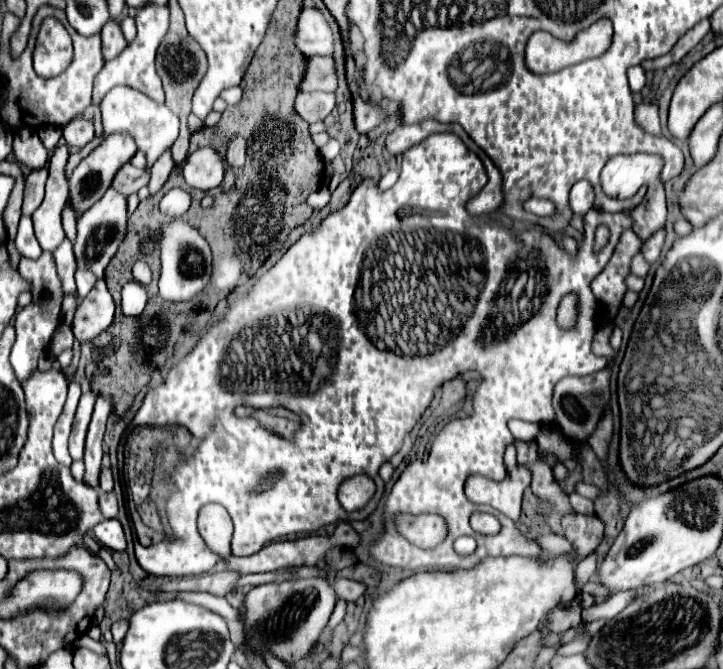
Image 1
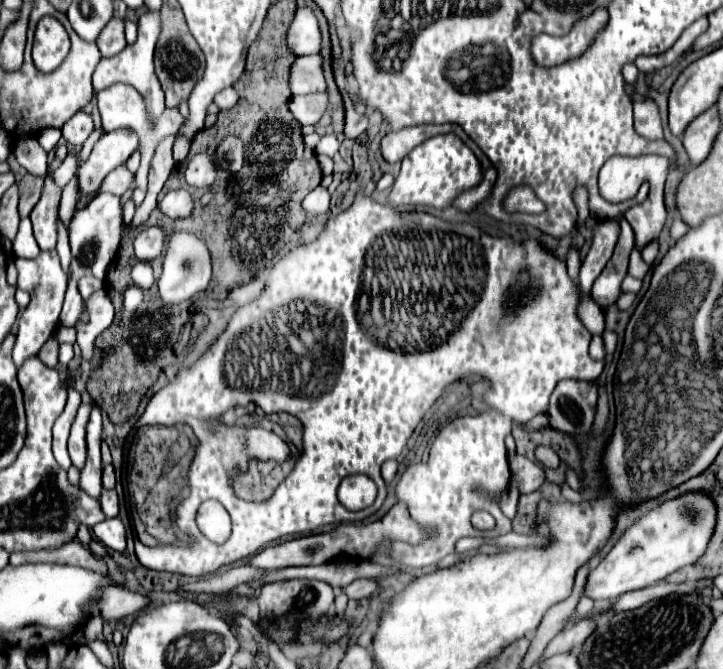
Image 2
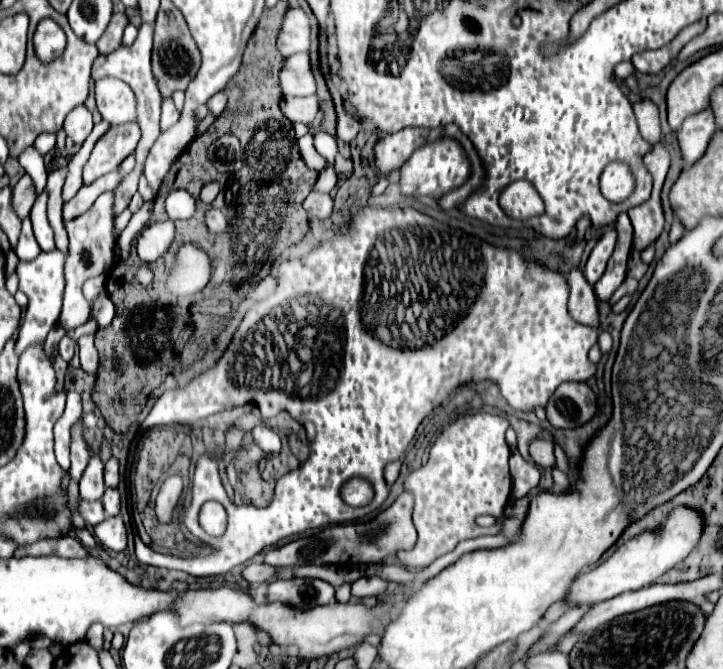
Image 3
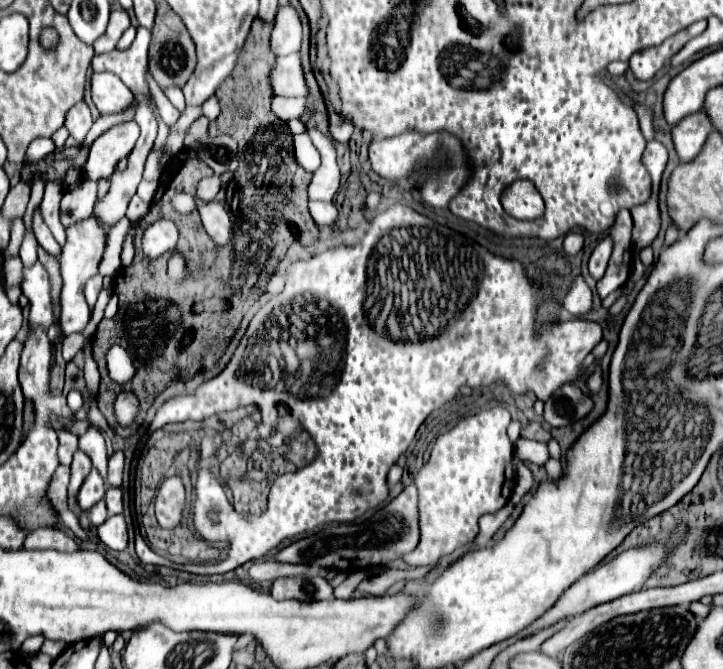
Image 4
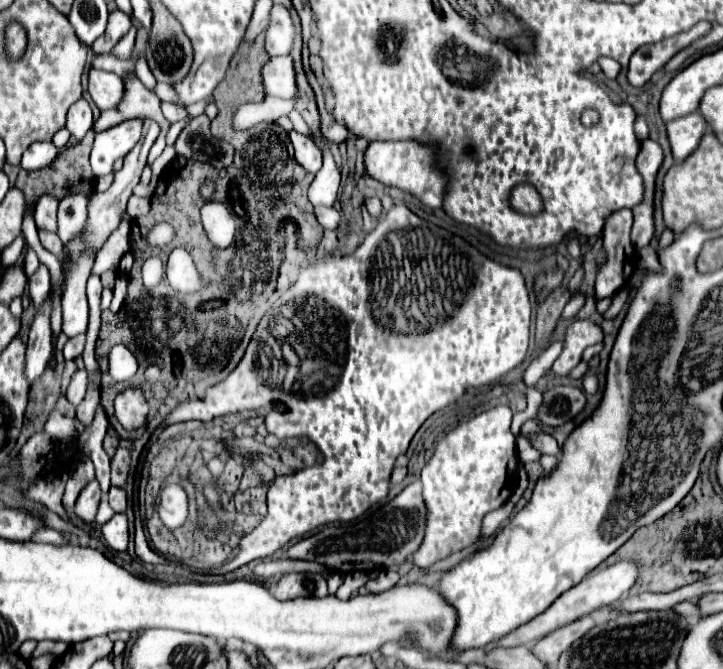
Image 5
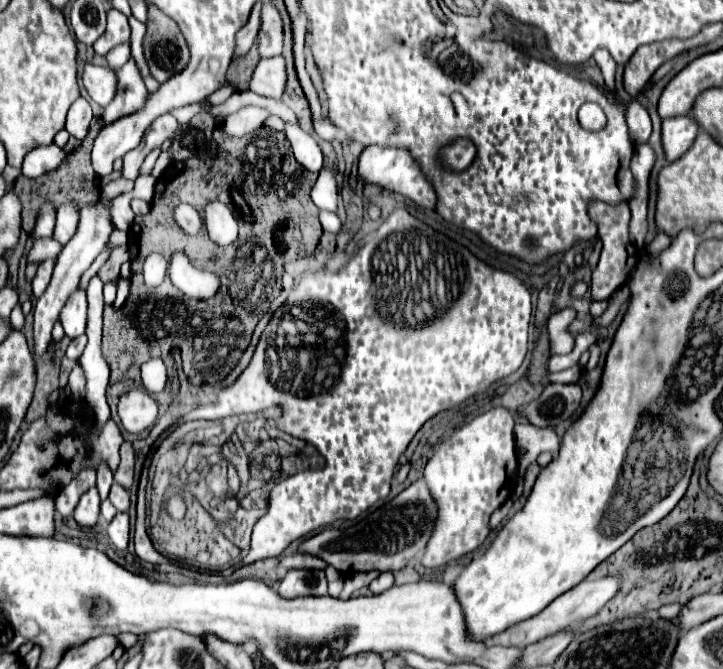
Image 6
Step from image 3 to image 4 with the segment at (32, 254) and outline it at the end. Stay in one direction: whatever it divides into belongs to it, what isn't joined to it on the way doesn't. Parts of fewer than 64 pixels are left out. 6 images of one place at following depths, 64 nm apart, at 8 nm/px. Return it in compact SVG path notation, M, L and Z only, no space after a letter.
M26 232L24 242L22 242L22 248L20 248L20 258L22 258L22 262L24 262L24 268L30 268L30 266L38 260L36 246L38 246L38 242L36 242L34 234L32 234L32 232Z

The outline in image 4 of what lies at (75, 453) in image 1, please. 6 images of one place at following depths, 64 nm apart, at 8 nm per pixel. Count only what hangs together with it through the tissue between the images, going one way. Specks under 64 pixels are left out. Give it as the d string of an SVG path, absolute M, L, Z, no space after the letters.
M76 452L74 460L72 460L72 476L70 476L70 484L68 484L68 496L76 496L82 482L86 480L88 472L92 470L92 462L84 452Z

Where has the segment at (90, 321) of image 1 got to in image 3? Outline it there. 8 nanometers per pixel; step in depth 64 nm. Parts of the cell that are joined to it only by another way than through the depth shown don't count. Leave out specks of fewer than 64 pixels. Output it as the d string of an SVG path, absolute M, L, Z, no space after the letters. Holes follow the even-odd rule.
M110 298L94 302L92 316L98 320L98 326L108 326L112 322L114 314L116 314L116 306L114 306L114 302ZM94 334L82 336L78 340L78 346L80 346L80 362L82 362L84 372L96 376L96 372L98 372L98 352L94 348Z

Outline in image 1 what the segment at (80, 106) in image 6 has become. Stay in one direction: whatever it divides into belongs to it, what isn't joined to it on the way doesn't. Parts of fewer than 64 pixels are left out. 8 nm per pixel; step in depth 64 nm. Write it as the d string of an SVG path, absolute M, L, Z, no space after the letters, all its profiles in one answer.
M78 116L76 120L68 122L64 128L64 140L70 144L70 146L76 146L76 148L84 148L92 138L94 138L94 126L90 120Z

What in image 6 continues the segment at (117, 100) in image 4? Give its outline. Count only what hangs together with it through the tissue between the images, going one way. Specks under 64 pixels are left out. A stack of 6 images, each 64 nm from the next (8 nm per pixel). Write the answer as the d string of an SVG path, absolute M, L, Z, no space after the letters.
M86 62L84 72L82 72L82 82L84 82L84 88L88 90L90 98L96 104L108 106L112 102L112 98L116 94L116 74L112 70Z

